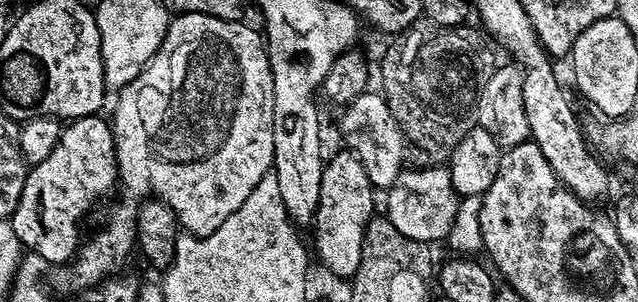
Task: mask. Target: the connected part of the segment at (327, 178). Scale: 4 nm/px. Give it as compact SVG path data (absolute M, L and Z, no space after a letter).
M341 149L338 155L333 155L330 159L328 156L321 168L319 206L312 230L314 229L313 243L317 246L317 255L331 274L351 277L359 269L359 261L363 257L365 227L375 215L373 194L373 183L367 177L367 169L357 155L348 149Z

